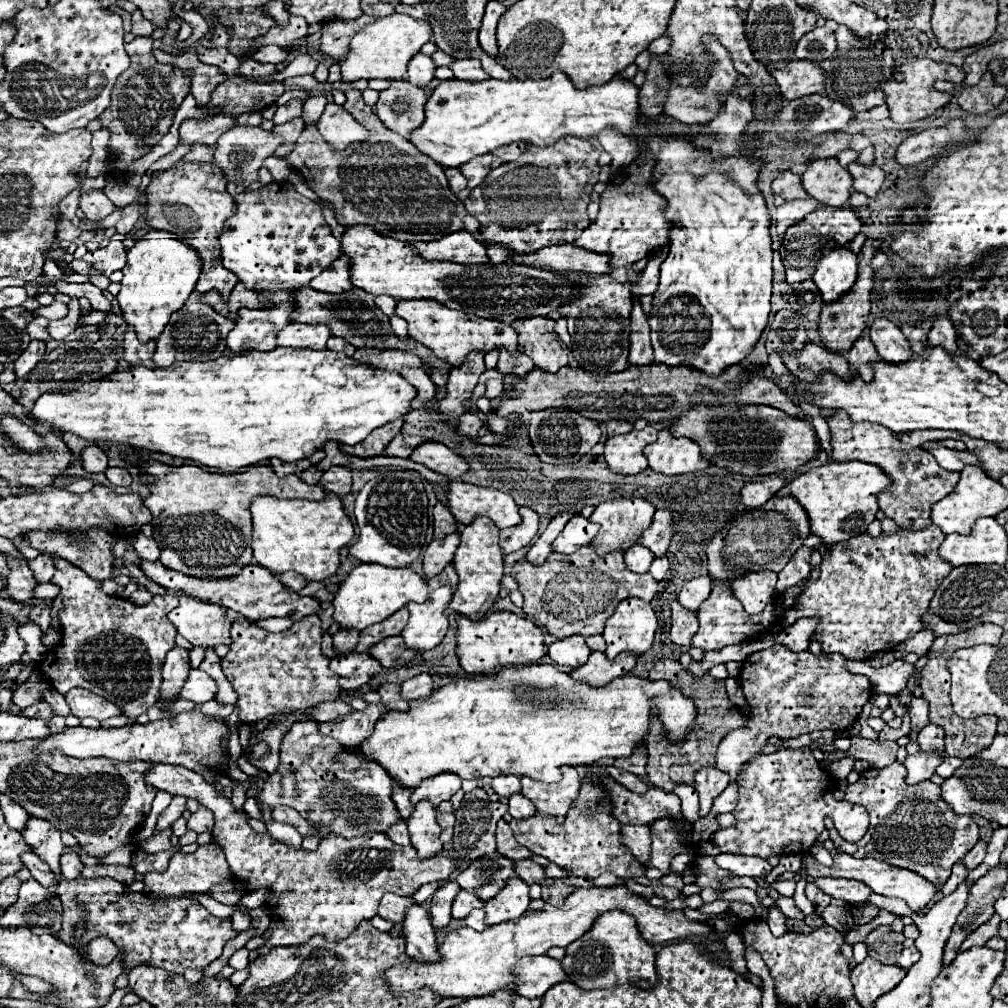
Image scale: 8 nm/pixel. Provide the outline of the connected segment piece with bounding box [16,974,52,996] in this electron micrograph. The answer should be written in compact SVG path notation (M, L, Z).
M16 976L22 984L24 984L24 988L28 990L28 992L34 992L34 994L42 994L42 996L50 996L52 994L52 986L48 986L44 980L36 980L36 978L30 978L30 976Z

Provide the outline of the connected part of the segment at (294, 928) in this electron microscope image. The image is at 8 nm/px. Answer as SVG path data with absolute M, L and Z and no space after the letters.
M152 764L144 774L144 780L158 790L196 798L210 808L216 818L212 830L214 842L222 846L232 874L246 884L244 890L272 890L272 936L260 952L268 952L272 946L304 944L314 934L324 934L328 940L342 940L354 932L362 920L376 916L380 898L386 892L412 896L422 884L448 880L456 870L456 860L448 850L442 850L428 860L420 860L412 846L396 846L386 834L368 834L352 840L328 834L322 838L316 852L292 848L274 840L270 834L256 834L248 826L244 812L236 812L232 802L220 796L214 786L204 782L194 770L172 764Z

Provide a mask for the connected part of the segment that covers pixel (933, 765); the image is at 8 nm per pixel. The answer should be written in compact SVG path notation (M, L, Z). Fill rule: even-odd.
M920 750L912 756L908 756L904 762L906 770L908 770L908 776L906 776L908 784L918 784L922 780L928 780L934 774L934 770L940 766L940 760L942 760L942 756L938 750L934 750L934 752Z

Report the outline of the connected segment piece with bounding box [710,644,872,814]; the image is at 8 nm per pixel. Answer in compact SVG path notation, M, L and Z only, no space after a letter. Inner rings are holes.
M774 644L768 650L760 650L748 656L748 660L742 666L740 672L740 686L744 690L746 700L752 706L752 718L748 720L746 728L730 732L718 746L716 752L716 768L724 770L730 774L730 786L714 800L714 806L710 812L732 812L738 800L738 788L736 788L736 776L746 760L761 755L761 750L766 746L770 736L778 736L784 740L796 738L800 734L808 734L814 730L834 730L834 732L846 732L854 726L858 720L864 704L872 698L872 684L866 676L862 674L852 674L846 668L846 658L842 654L812 654L810 650L804 652L792 652L790 648L782 644Z

